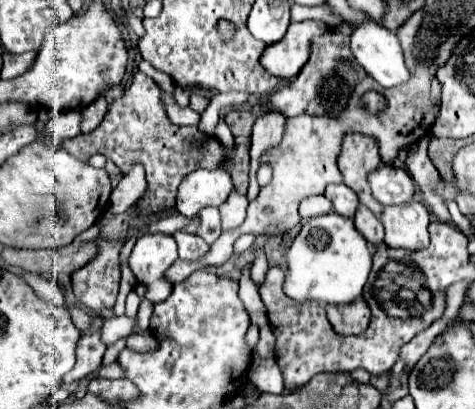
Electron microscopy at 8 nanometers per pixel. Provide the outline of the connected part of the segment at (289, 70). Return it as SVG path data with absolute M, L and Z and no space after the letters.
M323 21L291 23L287 35L263 51L261 65L279 79L293 79L309 59L311 39L327 29Z

